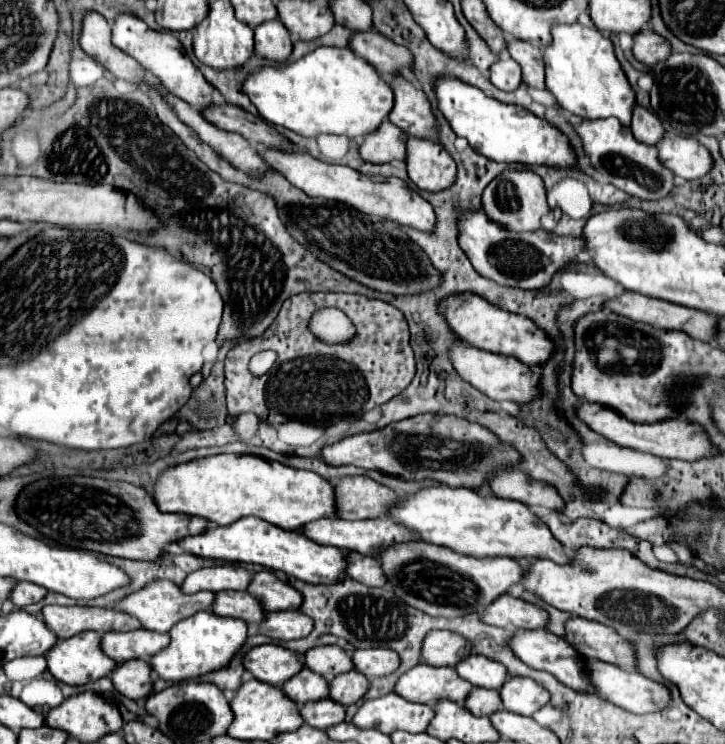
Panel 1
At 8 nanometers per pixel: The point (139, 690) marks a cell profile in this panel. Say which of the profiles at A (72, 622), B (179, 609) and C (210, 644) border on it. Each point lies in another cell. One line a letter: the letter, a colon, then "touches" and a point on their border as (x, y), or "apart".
A: apart
B: apart
C: touches (151, 667)

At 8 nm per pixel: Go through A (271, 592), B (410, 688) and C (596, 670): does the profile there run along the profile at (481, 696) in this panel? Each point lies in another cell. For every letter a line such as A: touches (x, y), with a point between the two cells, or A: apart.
A: apart
B: touches (469, 695)
C: apart

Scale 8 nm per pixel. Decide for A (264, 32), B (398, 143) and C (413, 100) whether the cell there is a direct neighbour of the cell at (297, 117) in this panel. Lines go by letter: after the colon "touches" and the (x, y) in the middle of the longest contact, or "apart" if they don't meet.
A: touches (279, 63)
B: touches (375, 130)
C: touches (393, 100)

